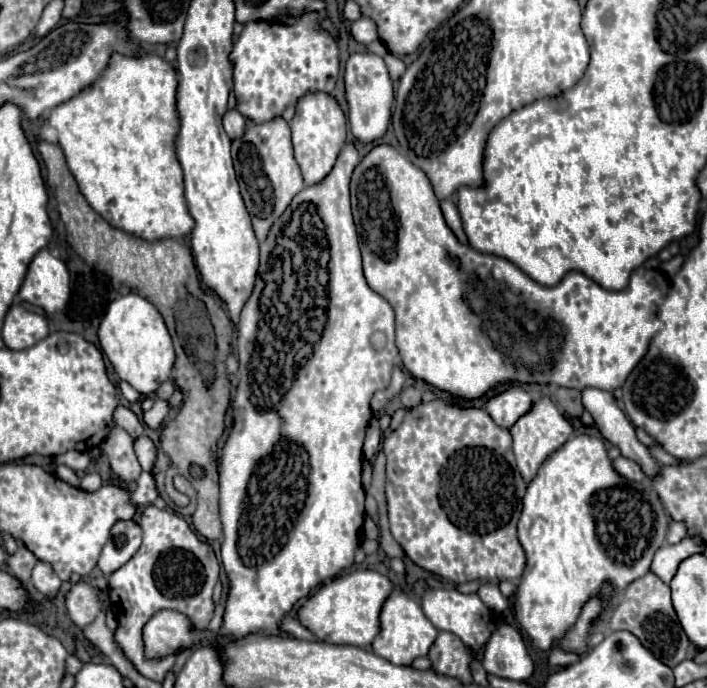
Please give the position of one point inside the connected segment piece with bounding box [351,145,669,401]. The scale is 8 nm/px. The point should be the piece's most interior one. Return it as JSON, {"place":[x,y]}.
{"place":[591,337]}

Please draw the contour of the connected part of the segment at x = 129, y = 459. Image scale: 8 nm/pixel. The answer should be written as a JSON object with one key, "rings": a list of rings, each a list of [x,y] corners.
{"rings":[[[113,427],[107,439],[101,443],[101,449],[109,457],[111,469],[123,481],[135,481],[141,475],[141,465],[133,451],[133,439],[125,429]]]}

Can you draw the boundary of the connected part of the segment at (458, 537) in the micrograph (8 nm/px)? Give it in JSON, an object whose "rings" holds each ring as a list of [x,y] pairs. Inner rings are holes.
{"rings":[[[435,399],[431,403],[425,405],[417,405],[413,409],[407,411],[403,423],[399,425],[399,429],[391,431],[385,441],[383,441],[383,453],[387,457],[387,505],[389,505],[389,523],[391,523],[391,533],[395,537],[395,541],[403,547],[405,555],[417,563],[419,567],[441,575],[445,579],[451,579],[453,583],[461,585],[467,581],[489,581],[489,583],[499,583],[501,579],[519,579],[523,569],[525,569],[525,553],[523,547],[517,541],[517,521],[523,509],[523,497],[527,491],[527,485],[521,477],[521,473],[517,471],[515,465],[515,457],[511,451],[511,433],[499,425],[495,425],[495,421],[489,417],[489,413],[475,409],[475,407],[457,407],[457,405],[447,405],[441,399]]]}

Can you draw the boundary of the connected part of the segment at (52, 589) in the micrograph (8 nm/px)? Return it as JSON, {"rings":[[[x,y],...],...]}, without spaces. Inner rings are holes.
{"rings":[[[37,561],[37,565],[33,567],[33,585],[47,597],[47,599],[55,599],[59,589],[61,589],[61,579],[55,575],[55,571],[47,565]]]}

